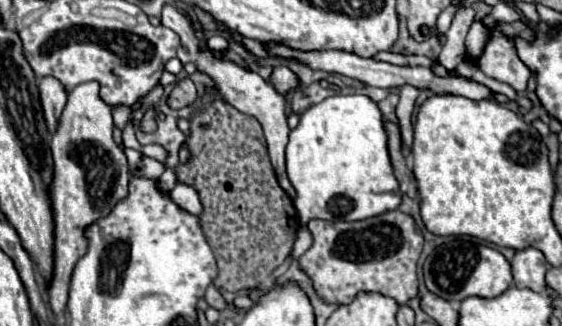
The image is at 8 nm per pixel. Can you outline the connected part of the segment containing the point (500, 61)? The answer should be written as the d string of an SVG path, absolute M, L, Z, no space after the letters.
M523 20L495 22L489 28L489 38L485 42L481 56L475 58L475 64L489 78L507 82L517 92L525 92L531 70L521 62L517 54L517 48L515 48L517 38L533 42L535 32Z

